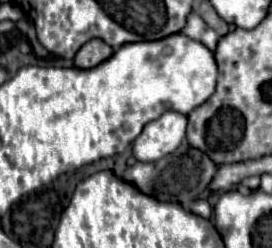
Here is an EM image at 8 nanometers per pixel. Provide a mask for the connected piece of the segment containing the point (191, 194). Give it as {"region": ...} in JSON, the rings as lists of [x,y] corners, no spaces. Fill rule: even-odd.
{"region":[[[182,142],[178,152],[170,154],[158,162],[152,162],[152,164],[136,162],[122,174],[122,180],[128,184],[134,184],[142,194],[152,196],[160,202],[176,202],[176,204],[182,204],[184,208],[188,208],[190,202],[200,198],[200,194],[208,188],[214,172],[216,172],[216,164],[204,152],[194,150],[192,146],[188,146],[188,142]],[[180,158],[182,158],[182,170],[178,168]]]}

